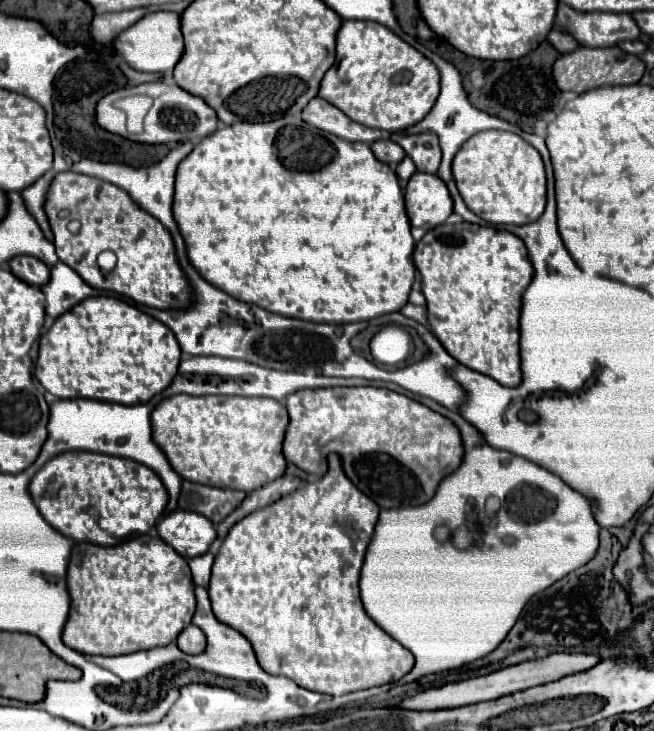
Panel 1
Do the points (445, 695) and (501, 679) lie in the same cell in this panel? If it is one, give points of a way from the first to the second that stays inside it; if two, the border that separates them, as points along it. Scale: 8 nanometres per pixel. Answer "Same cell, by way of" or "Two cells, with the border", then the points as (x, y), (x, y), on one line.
Same cell, by way of (488, 691)

